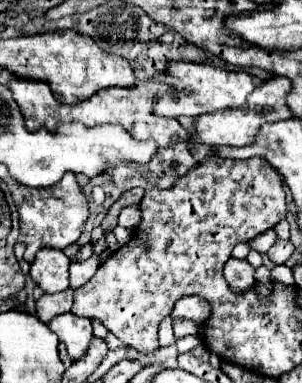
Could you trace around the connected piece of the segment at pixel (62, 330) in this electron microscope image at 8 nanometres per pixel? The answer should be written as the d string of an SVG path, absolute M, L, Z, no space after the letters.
M67 312L61 314L59 318L53 318L49 322L49 328L59 336L59 342L67 346L71 360L79 360L83 358L83 354L87 354L87 346L93 338L93 328L89 318L81 318Z

